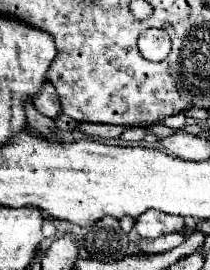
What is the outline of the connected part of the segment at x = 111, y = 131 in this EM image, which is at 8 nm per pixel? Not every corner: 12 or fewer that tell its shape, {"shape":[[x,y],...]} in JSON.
{"shape":[[79,122],[89,138],[117,138],[125,126]]}

